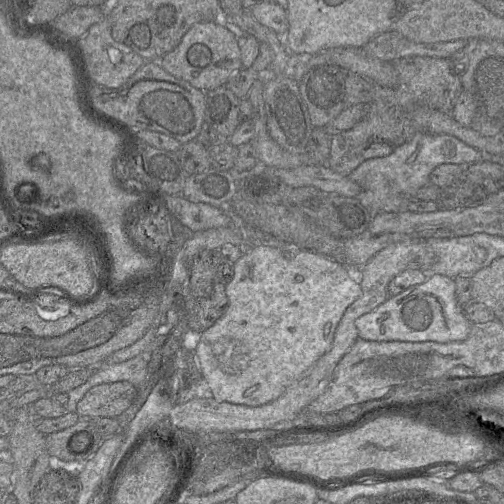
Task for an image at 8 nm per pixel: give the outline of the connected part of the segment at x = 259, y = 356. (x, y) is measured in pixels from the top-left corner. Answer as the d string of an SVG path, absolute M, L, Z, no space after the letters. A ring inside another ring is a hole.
M277 238L244 249L233 265L233 278L225 285L226 311L201 334L195 355L211 397L232 404L261 406L280 397L326 354L343 314L362 291L349 267Z

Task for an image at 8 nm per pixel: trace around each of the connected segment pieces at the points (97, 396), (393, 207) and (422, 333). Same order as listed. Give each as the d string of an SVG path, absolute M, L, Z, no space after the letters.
M126 381L98 384L78 402L76 413L81 418L117 418L133 404L137 396L137 387Z
M418 133L391 154L364 161L348 177L361 188L357 199L370 213L398 213L407 211L407 205L416 200L417 192L430 182L430 174L437 166L470 165L482 160L486 159L481 151L454 136Z
M429 273L427 280L418 286L389 296L375 310L359 317L355 326L359 338L377 342L450 343L465 340L472 329L457 302L454 279L437 273Z

